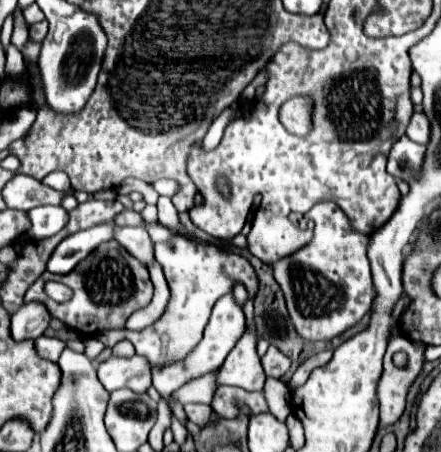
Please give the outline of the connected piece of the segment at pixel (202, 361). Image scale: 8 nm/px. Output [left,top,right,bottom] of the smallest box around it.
[153,296,246,396]

